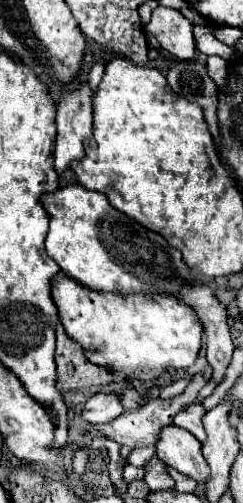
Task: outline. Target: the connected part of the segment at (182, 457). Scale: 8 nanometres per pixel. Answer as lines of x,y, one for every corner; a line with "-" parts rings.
176,425
162,429
156,447
156,455
166,465
174,467
196,483
206,483
206,479
210,477
210,469
206,467
206,459
202,457
202,445
186,429
180,429

